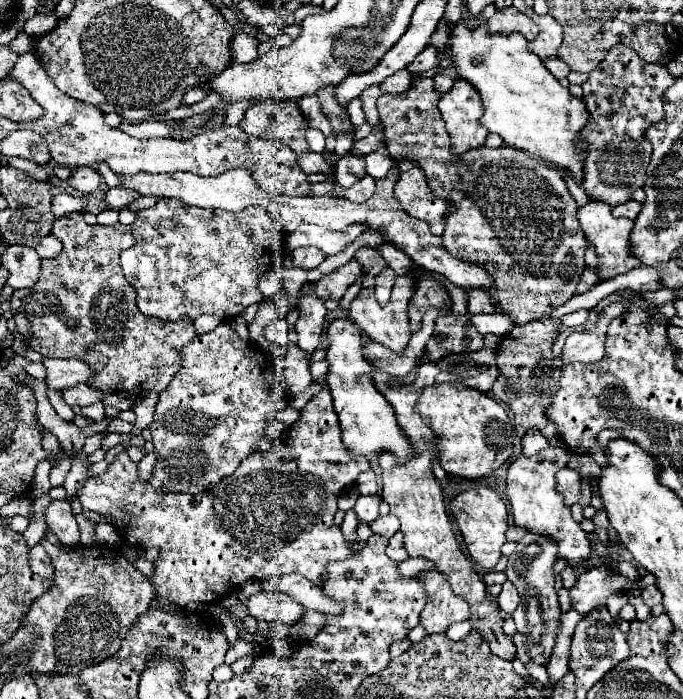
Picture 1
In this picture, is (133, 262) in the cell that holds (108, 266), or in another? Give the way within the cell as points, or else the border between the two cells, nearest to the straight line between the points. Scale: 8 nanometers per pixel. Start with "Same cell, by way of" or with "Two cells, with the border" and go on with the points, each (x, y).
Two cells, with the border (131, 226), (136, 243), (129, 250), (121, 253), (119, 263), (126, 280), (135, 288), (135, 293), (137, 293), (136, 304), (140, 312), (148, 315)

